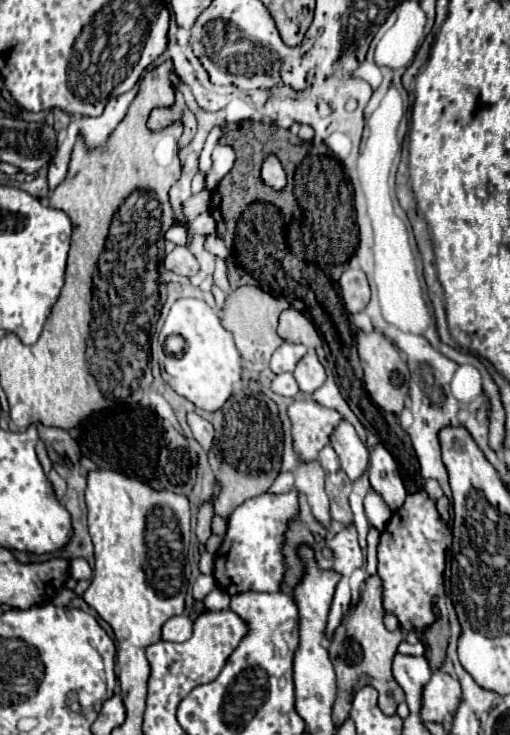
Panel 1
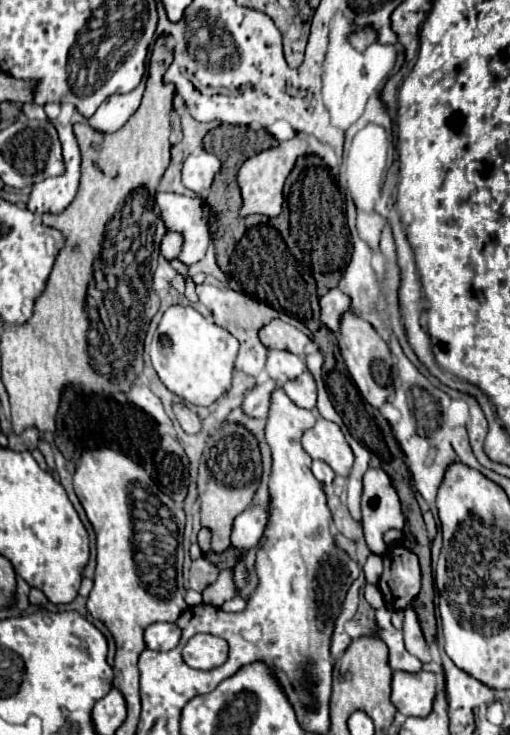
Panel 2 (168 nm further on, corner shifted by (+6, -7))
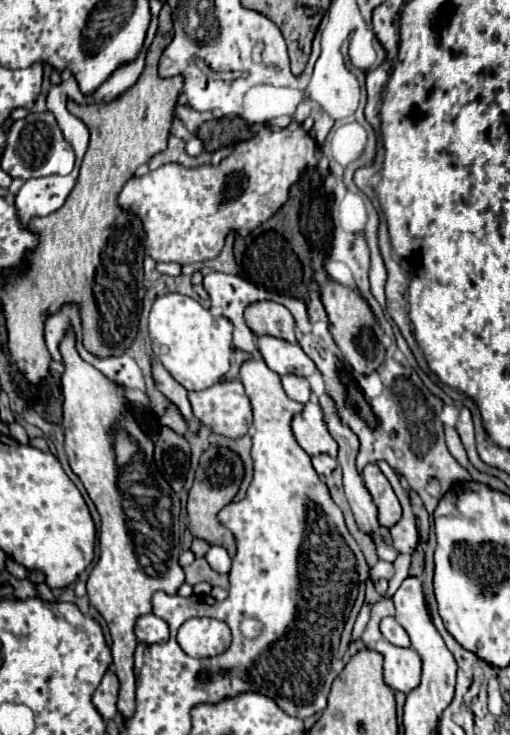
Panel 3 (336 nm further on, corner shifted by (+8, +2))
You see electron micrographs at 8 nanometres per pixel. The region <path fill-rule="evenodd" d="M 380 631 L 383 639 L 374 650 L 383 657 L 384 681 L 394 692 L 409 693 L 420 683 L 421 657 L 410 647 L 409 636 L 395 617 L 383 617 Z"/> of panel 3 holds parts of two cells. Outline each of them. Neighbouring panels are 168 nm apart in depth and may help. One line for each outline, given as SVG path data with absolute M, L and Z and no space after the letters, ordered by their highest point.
M383 617L380 622L380 631L382 638L396 647L408 648L410 646L409 636L400 623L397 623L395 617Z
M382 639L374 650L383 657L384 681L394 692L409 693L419 685L422 661L415 649L396 647Z

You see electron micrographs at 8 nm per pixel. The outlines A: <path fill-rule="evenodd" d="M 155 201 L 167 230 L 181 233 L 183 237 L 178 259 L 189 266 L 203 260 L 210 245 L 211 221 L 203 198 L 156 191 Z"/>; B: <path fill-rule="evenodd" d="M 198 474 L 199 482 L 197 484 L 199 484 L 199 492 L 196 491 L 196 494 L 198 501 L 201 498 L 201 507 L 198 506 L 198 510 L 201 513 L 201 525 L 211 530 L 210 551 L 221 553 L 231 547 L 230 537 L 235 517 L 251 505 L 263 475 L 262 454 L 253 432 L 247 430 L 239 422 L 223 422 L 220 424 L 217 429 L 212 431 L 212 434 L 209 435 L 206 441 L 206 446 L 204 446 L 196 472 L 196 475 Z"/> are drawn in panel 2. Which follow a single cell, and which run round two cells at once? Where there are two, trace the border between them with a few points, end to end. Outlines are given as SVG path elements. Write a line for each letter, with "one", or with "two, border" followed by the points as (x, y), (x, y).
A: one
B: one

